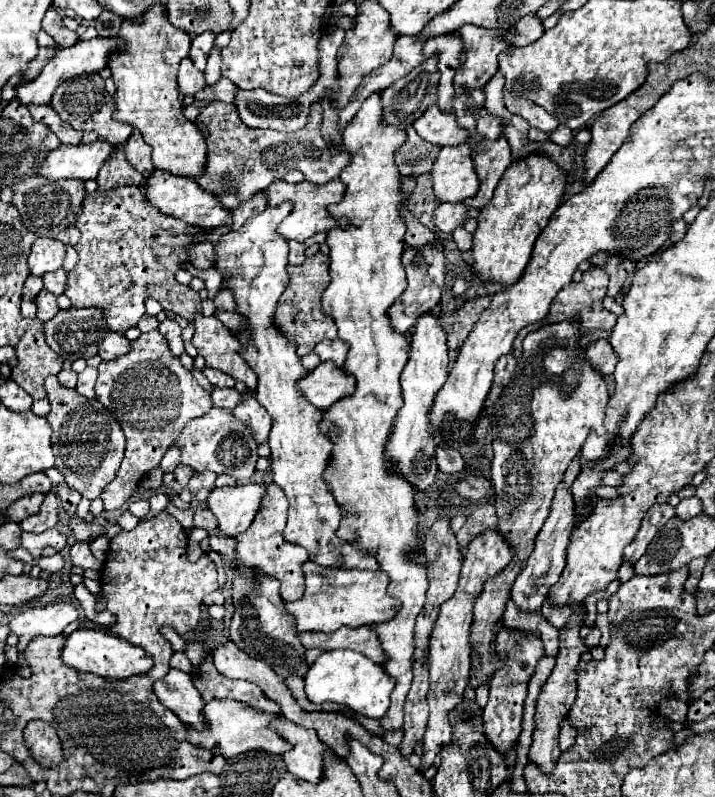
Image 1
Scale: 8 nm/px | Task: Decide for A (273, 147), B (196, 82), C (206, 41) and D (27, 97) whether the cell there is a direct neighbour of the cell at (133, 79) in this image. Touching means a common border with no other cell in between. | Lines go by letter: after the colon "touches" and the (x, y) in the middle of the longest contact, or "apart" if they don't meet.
A: touches (206, 158)
B: touches (176, 75)
C: touches (190, 45)
D: touches (117, 50)

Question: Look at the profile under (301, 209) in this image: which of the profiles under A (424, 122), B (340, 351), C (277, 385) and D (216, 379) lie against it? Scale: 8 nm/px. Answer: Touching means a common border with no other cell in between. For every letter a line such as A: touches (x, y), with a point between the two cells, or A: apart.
A: apart
B: apart
C: touches (284, 219)
D: apart

